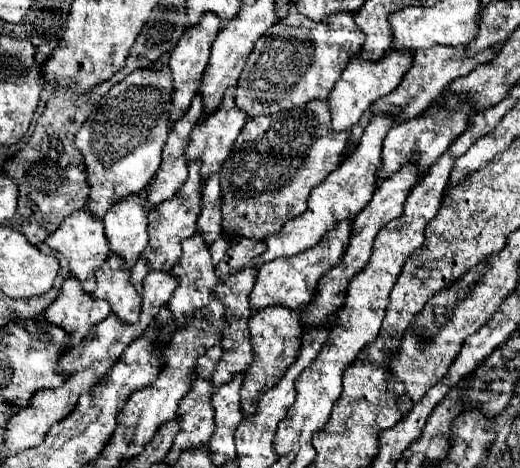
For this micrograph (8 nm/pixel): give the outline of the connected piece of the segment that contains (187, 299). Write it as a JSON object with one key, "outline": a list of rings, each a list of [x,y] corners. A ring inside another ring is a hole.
{"outline":[[[195,234],[193,238],[187,238],[181,246],[183,246],[183,254],[179,258],[179,264],[171,270],[171,274],[179,280],[179,286],[173,292],[171,300],[167,302],[169,310],[173,310],[173,318],[177,318],[177,326],[173,326],[173,332],[185,324],[185,318],[189,318],[189,314],[195,314],[195,310],[209,304],[211,290],[213,290],[215,284],[219,284],[219,276],[215,274],[215,266],[211,264],[209,246],[201,238],[201,234]]]}

